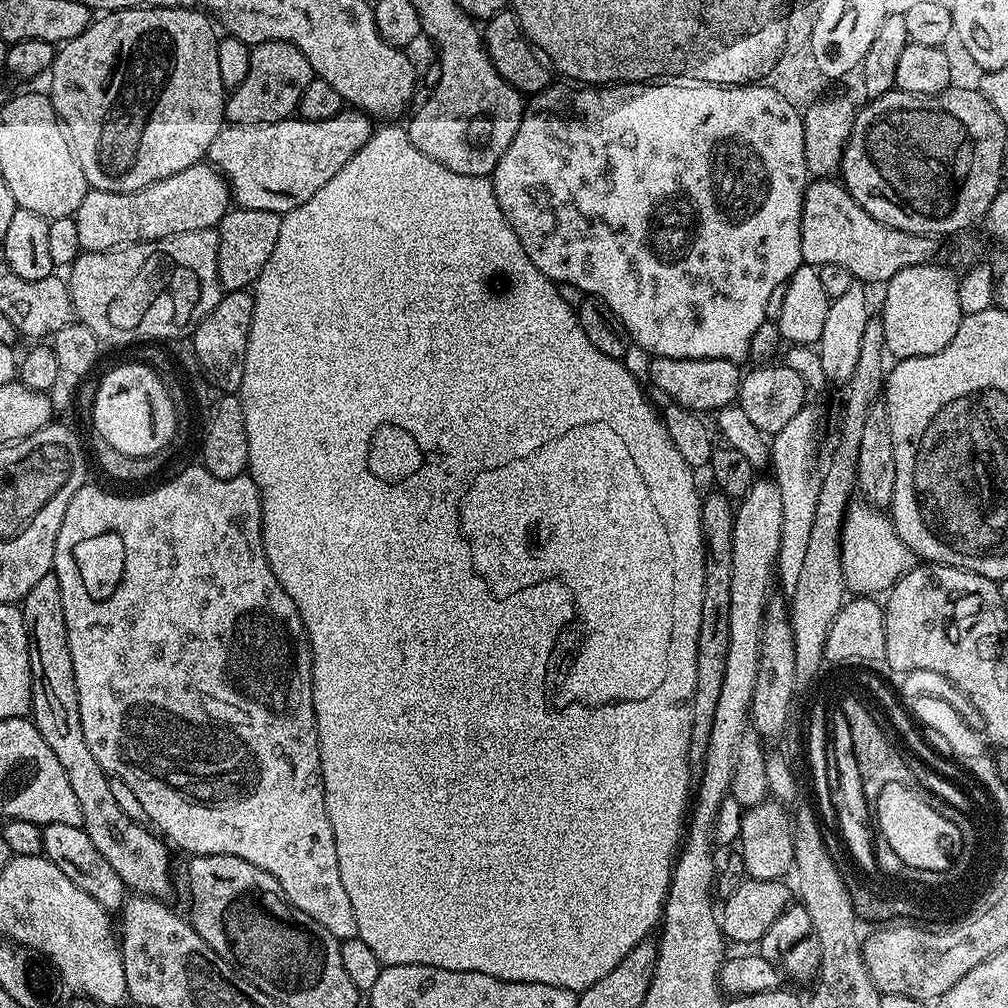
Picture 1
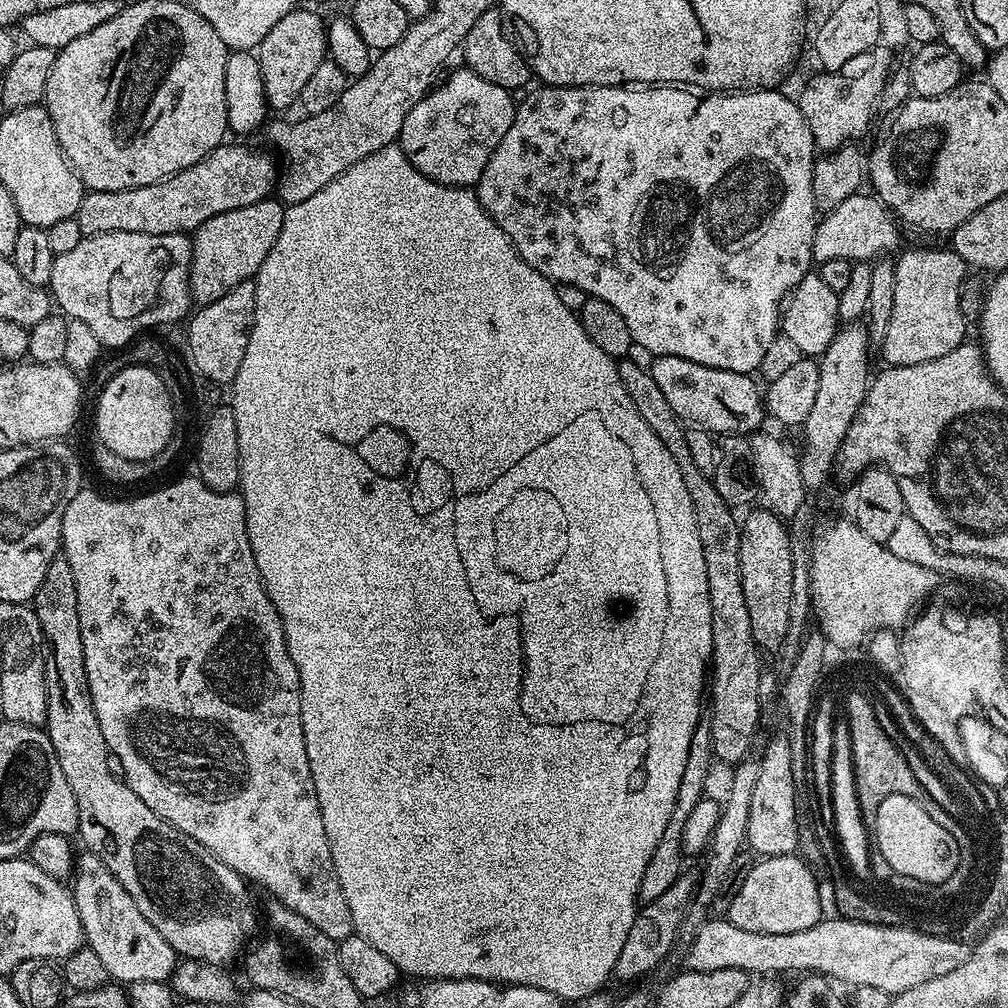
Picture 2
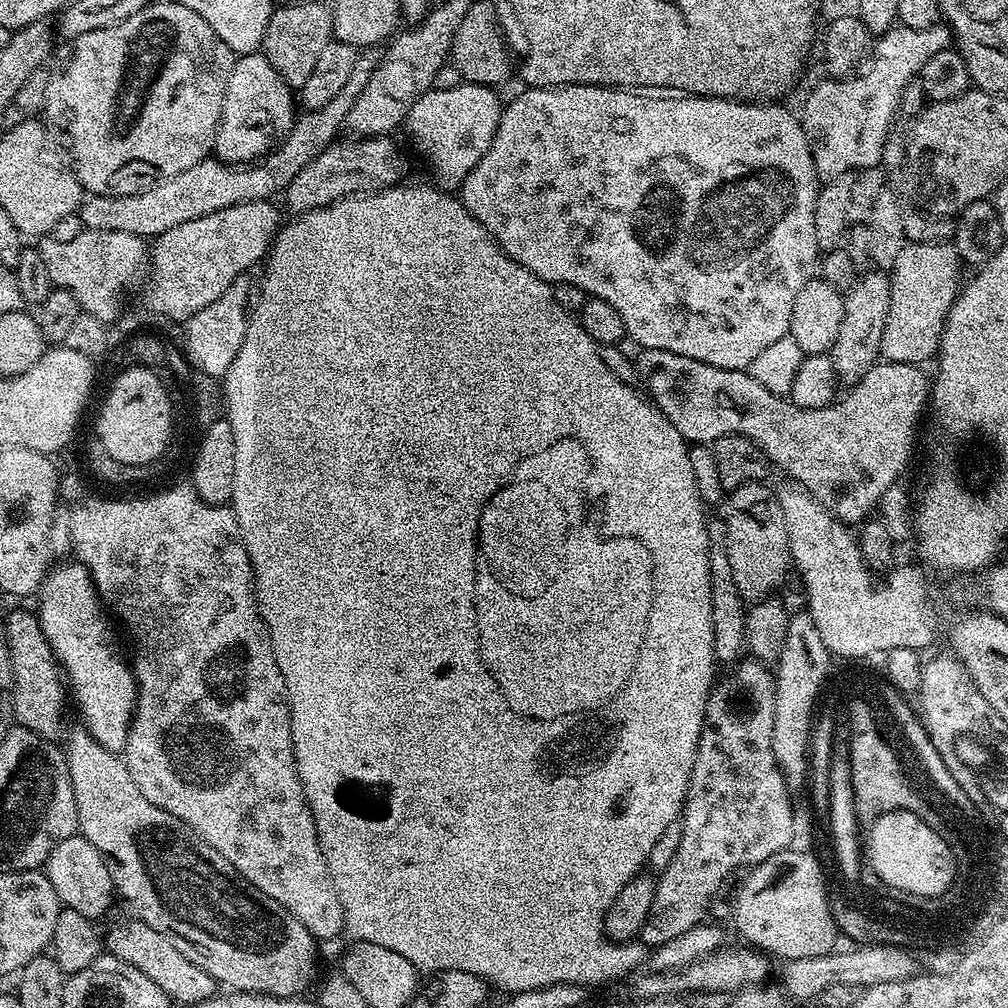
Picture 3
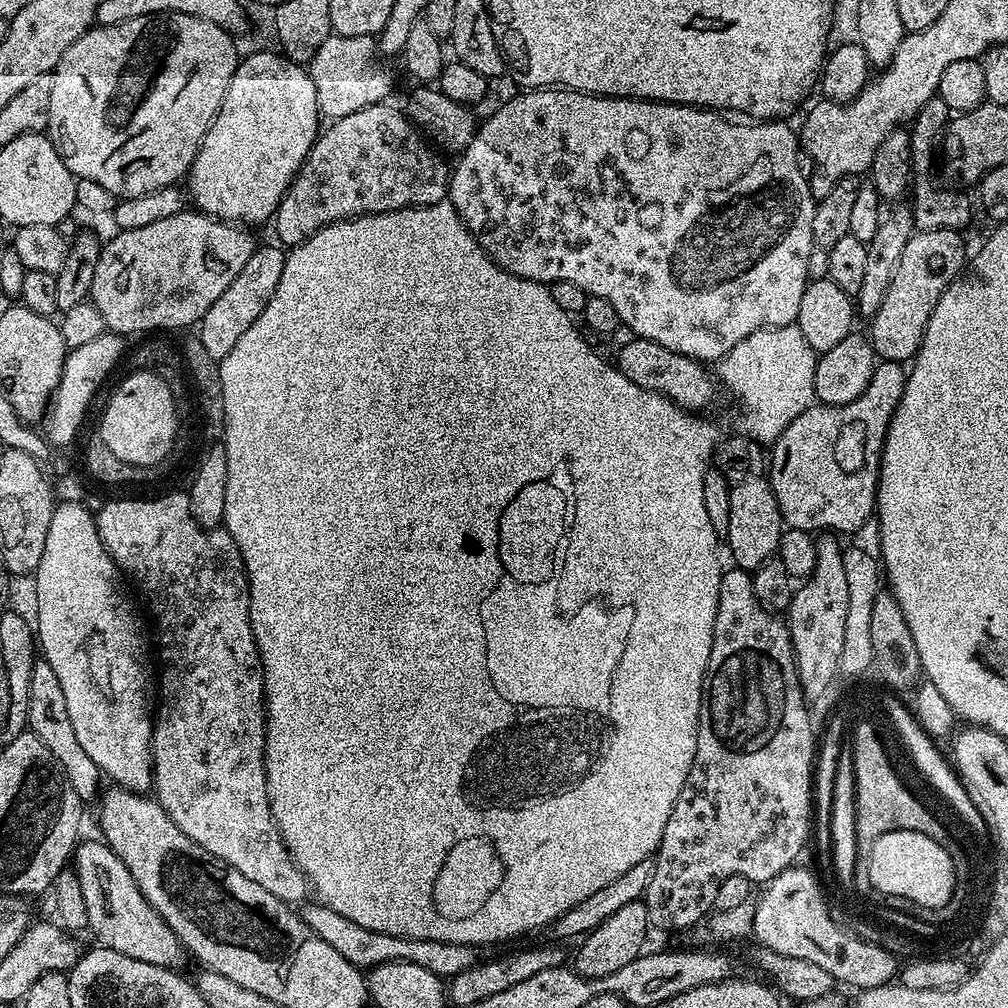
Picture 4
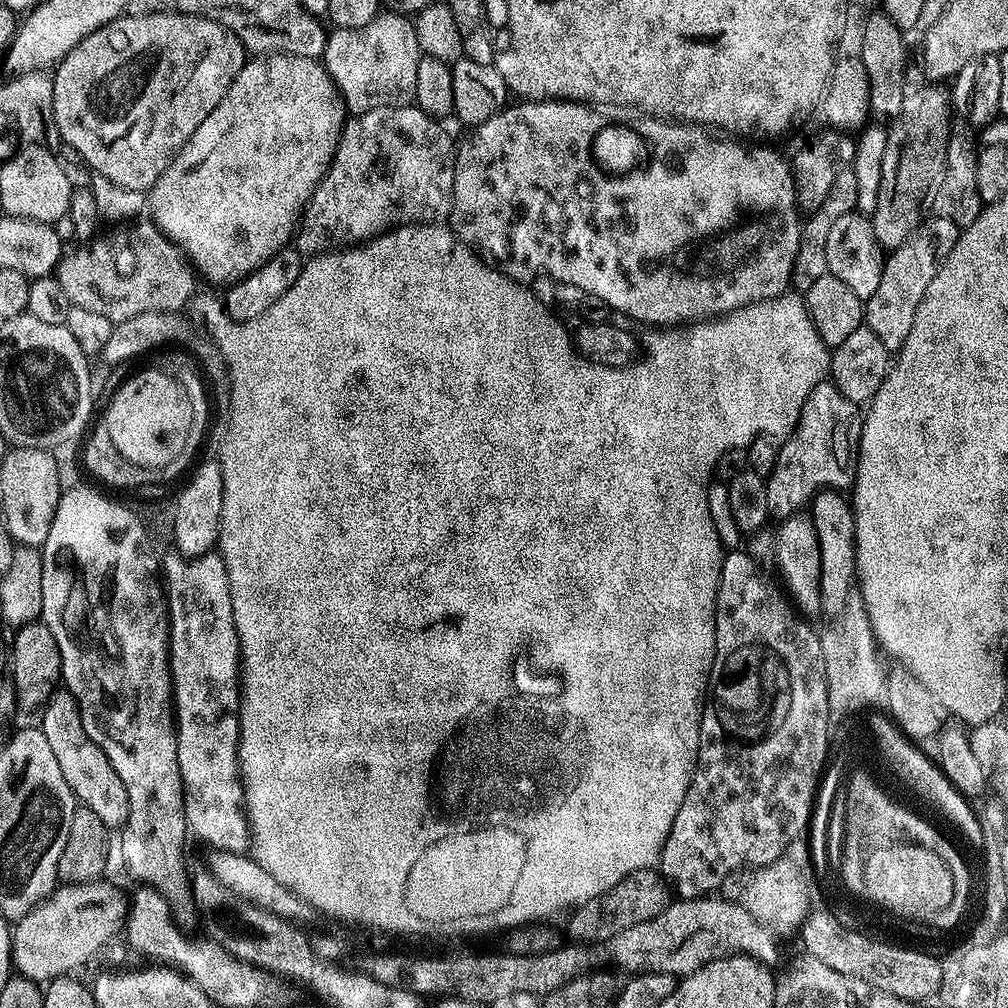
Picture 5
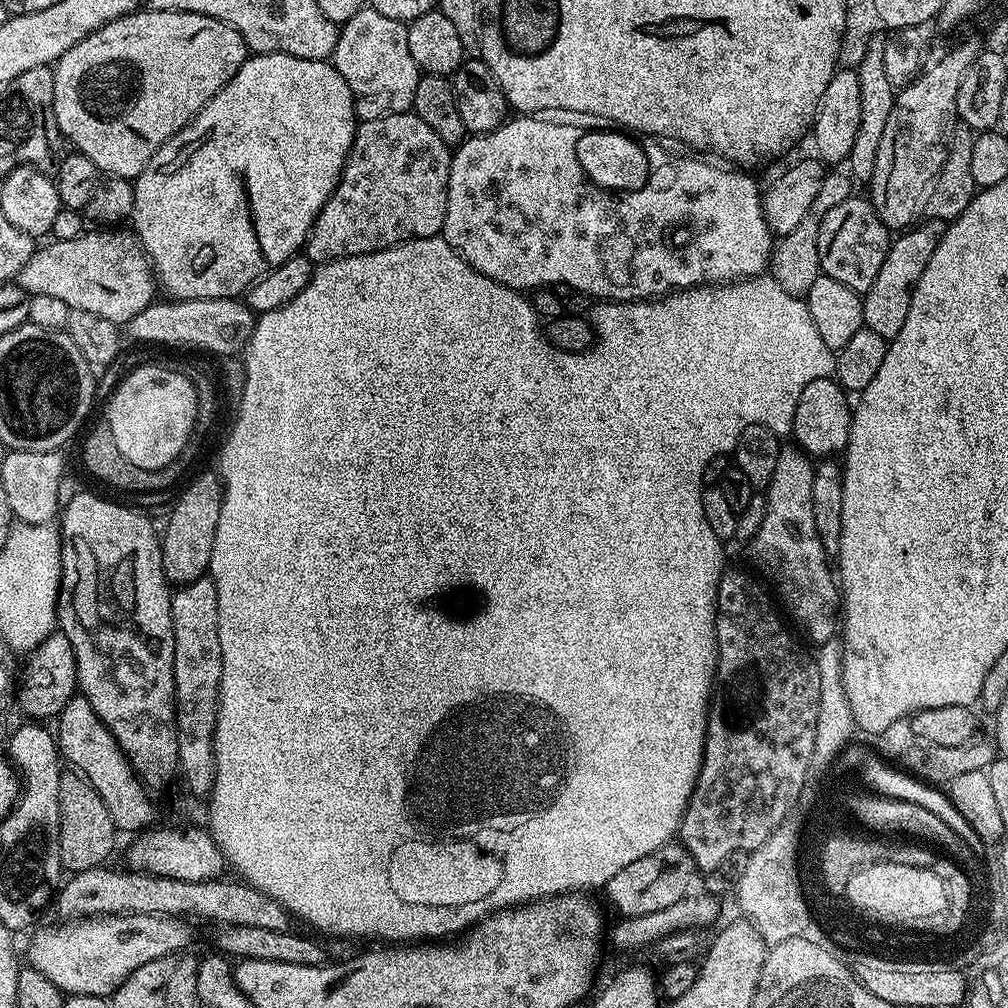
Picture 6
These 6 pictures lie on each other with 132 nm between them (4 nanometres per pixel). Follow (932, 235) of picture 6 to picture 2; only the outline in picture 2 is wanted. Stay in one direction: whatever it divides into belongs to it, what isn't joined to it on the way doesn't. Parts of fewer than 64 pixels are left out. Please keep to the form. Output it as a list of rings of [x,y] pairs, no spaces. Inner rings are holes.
[[[948,246],[903,252],[894,260],[894,311],[882,349],[883,363],[893,368],[934,362],[934,358],[950,354],[950,350],[966,340],[964,308],[960,305],[960,283],[966,271],[962,257]]]

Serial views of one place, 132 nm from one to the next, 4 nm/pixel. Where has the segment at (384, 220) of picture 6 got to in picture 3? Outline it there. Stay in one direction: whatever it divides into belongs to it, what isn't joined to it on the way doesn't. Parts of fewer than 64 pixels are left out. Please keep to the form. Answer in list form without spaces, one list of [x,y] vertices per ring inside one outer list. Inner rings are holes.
[[[391,135],[362,136],[341,139],[332,144],[310,166],[299,172],[298,178],[290,182],[286,189],[288,208],[292,214],[318,210],[322,206],[330,206],[347,196],[359,196],[370,192],[381,192],[384,188],[395,188],[404,177],[404,156],[398,145],[392,141]]]

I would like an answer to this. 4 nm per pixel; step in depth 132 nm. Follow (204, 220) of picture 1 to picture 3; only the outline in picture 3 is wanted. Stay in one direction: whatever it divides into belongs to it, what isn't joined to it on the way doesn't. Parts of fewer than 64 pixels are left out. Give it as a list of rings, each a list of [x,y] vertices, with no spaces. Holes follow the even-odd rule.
[[[379,47],[363,49],[357,55],[354,70],[350,70],[350,78],[346,78],[342,90],[338,90],[338,94],[330,98],[330,102],[301,111],[293,120],[291,130],[272,151],[261,156],[259,160],[226,164],[219,158],[209,158],[198,162],[198,166],[190,166],[190,170],[182,170],[182,174],[174,174],[174,178],[166,178],[150,185],[143,192],[135,192],[129,196],[89,195],[78,209],[85,229],[118,230],[122,234],[155,238],[166,230],[174,230],[174,226],[182,222],[214,214],[242,202],[276,198],[279,192],[281,195],[290,186],[290,182],[294,182],[294,178],[298,178],[304,167],[310,166],[310,162],[318,158],[318,154],[337,143],[341,135],[340,127],[343,129],[347,125],[350,110],[354,110],[354,102],[358,102],[358,94],[366,90],[366,82],[370,82],[370,74],[374,74],[381,55]]]

